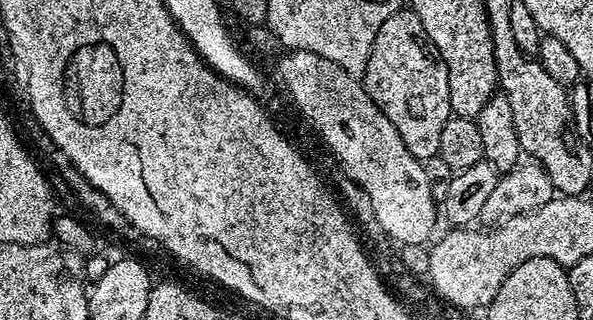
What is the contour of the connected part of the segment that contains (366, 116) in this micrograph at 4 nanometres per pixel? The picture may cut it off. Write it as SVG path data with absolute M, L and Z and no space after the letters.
M293 50L288 56L289 73L285 80L289 83L290 98L297 103L298 110L321 131L326 146L337 155L338 162L349 171L350 178L369 195L378 226L391 239L397 240L398 245L425 244L437 224L437 216L439 220L439 204L434 197L433 186L429 182L424 163L417 160L411 150L407 150L403 138L399 138L399 130L395 130L395 126L391 126L379 106L375 106L364 83L358 77L347 74L347 70L319 54Z

